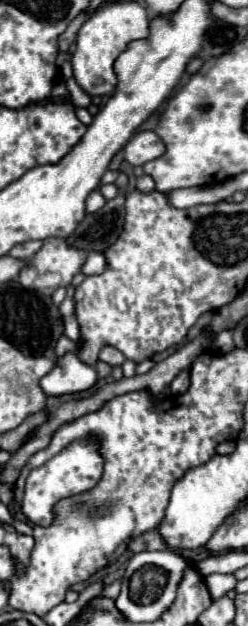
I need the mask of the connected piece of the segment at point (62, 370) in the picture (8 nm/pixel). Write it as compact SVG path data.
M66 353L58 359L56 367L42 377L40 387L48 397L60 397L84 389L92 389L98 381L96 369L82 363L74 353Z

